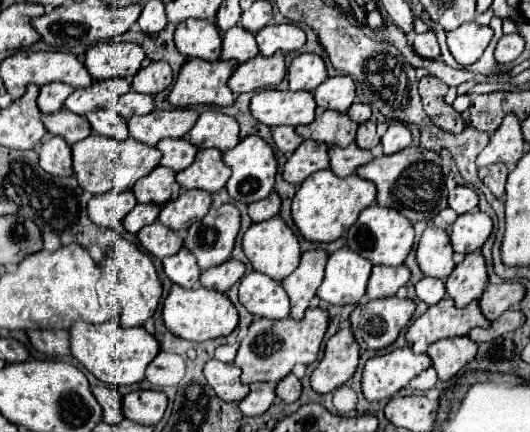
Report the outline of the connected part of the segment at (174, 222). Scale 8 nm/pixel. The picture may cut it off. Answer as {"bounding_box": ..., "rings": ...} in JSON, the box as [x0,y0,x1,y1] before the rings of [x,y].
{"bounding_box":[158,189,212,231],"rings":[[[200,189],[182,191],[176,201],[170,201],[160,209],[158,221],[174,231],[184,231],[194,221],[200,221],[202,217],[206,217],[210,203],[212,203],[212,197],[206,191],[200,191]]]}

